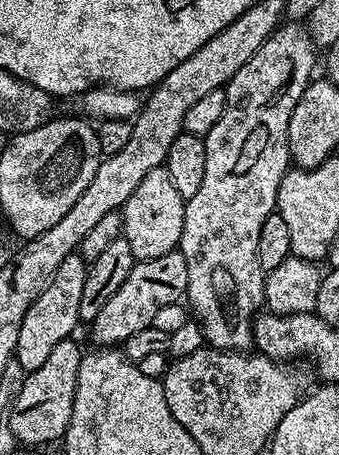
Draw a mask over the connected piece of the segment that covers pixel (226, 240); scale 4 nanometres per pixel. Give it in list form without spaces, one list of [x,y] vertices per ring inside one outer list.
[[[282,23],[229,79],[224,87],[227,106],[223,110],[223,118],[219,118],[215,127],[203,137],[207,166],[203,170],[199,191],[185,202],[179,251],[187,262],[187,304],[199,321],[206,345],[210,348],[222,348],[224,352],[249,352],[254,347],[253,321],[265,302],[266,273],[259,266],[259,230],[263,230],[263,222],[267,222],[276,209],[279,182],[291,167],[291,114],[314,75],[313,63],[319,60],[316,54],[308,27]]]

